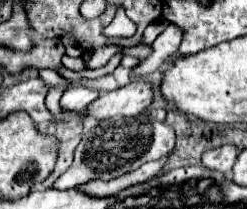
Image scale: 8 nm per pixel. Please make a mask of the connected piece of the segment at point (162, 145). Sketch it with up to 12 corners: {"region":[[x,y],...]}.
{"region":[[153,113],[87,127],[73,165],[73,189],[121,177],[175,147]]}

